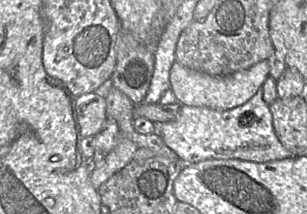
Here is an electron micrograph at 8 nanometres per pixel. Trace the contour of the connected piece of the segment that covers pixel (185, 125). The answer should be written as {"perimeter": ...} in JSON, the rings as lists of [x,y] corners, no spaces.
{"perimeter":[[[262,89],[244,104],[227,110],[180,104],[174,120],[154,122],[154,127],[165,145],[185,165],[207,159],[239,159],[263,163],[291,156],[274,132],[270,105],[264,101]]]}

